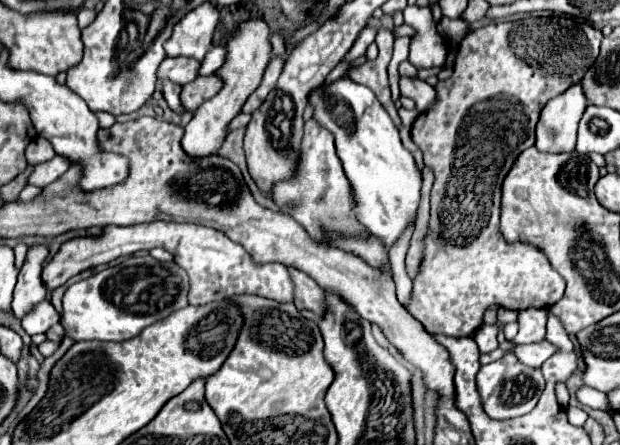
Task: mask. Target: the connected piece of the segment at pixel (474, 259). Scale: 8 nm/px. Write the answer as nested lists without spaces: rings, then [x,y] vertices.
[[[554,16],[554,22],[550,18],[522,20],[518,28],[514,22],[488,24],[470,32],[460,42],[452,76],[434,86],[434,106],[422,112],[412,124],[412,140],[424,152],[424,164],[432,168],[436,176],[426,258],[414,278],[414,292],[408,304],[408,312],[424,324],[428,332],[450,336],[472,334],[482,324],[484,310],[490,304],[520,312],[526,308],[550,308],[564,296],[564,278],[552,270],[542,250],[536,250],[532,244],[506,242],[506,238],[502,238],[500,190],[516,158],[534,144],[534,128],[544,102],[582,80],[598,56],[600,40],[602,32],[596,26],[572,16]]]

